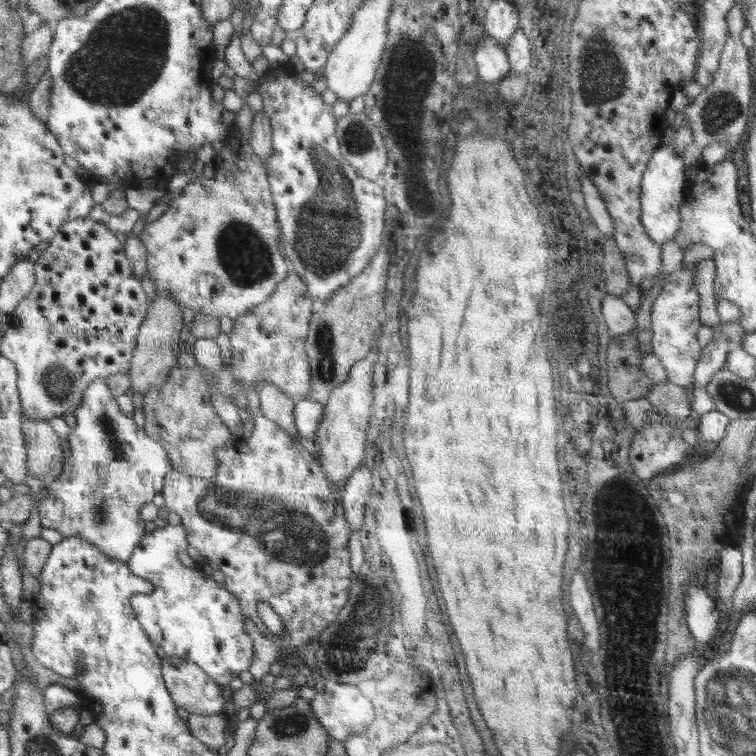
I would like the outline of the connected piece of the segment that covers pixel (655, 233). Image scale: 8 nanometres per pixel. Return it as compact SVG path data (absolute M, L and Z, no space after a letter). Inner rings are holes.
M662 144L651 154L644 169L640 195L640 223L646 228L650 239L660 246L672 241L678 233L685 186L685 168L681 155L676 154L670 145Z

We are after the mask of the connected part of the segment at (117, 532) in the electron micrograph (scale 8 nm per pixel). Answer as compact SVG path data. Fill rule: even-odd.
M94 379L84 390L76 412L76 427L69 436L70 457L63 461L63 471L52 483L45 484L47 496L40 499L39 518L42 527L54 528L64 537L82 537L95 544L107 557L126 562L145 535L140 508L161 493L166 473L173 469L164 447L126 417L105 382Z

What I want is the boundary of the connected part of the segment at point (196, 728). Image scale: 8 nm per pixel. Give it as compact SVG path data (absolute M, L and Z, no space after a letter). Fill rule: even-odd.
M190 714L186 719L186 725L194 738L211 749L218 750L220 746L227 742L227 724L221 715L198 716Z

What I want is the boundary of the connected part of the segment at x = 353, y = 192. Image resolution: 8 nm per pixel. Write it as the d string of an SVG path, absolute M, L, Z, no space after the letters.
M276 72L270 80L264 80L262 86L258 86L257 92L260 94L263 100L263 111L265 115L270 119L271 133L273 136L273 152L270 158L267 158L267 181L270 185L270 190L276 206L278 225L280 225L280 238L283 256L290 260L291 266L298 273L298 277L302 280L302 283L307 288L307 293L314 301L316 306L320 303L325 303L333 292L336 292L340 287L346 286L354 276L358 276L362 270L365 270L366 266L372 257L376 254L380 242L382 242L382 236L384 236L384 210L386 210L386 202L384 202L384 190L376 184L376 182L370 182L370 180L364 180L360 178L356 172L352 172L350 165L342 158L339 149L339 142L336 134L337 120L333 115L332 106L324 105L322 101L322 94L316 94L311 84L299 79L299 73L294 76L288 76L288 74L282 74L282 72Z

